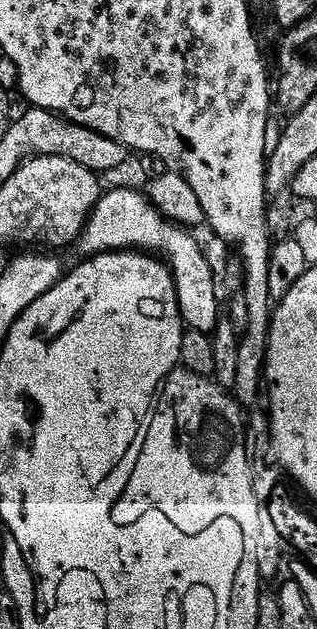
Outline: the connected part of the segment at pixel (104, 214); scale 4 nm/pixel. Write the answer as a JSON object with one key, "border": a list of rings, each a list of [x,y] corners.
{"border":[[[110,190],[101,195],[89,214],[86,226],[76,241],[82,256],[108,254],[112,250],[149,252],[162,259],[170,268],[178,293],[178,307],[182,321],[191,330],[209,335],[220,321],[218,315],[218,290],[214,287],[214,270],[187,227],[171,222],[157,210],[145,193],[134,190]]]}

